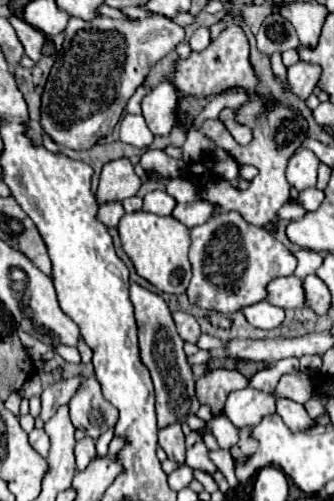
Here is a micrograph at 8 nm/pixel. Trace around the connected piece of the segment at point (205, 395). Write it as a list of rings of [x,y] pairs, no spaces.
[[[229,369],[209,371],[207,375],[199,377],[195,383],[197,401],[201,405],[207,405],[213,417],[223,415],[223,407],[231,391],[245,389],[245,387],[249,387],[249,379],[243,377],[239,371],[229,371]]]

